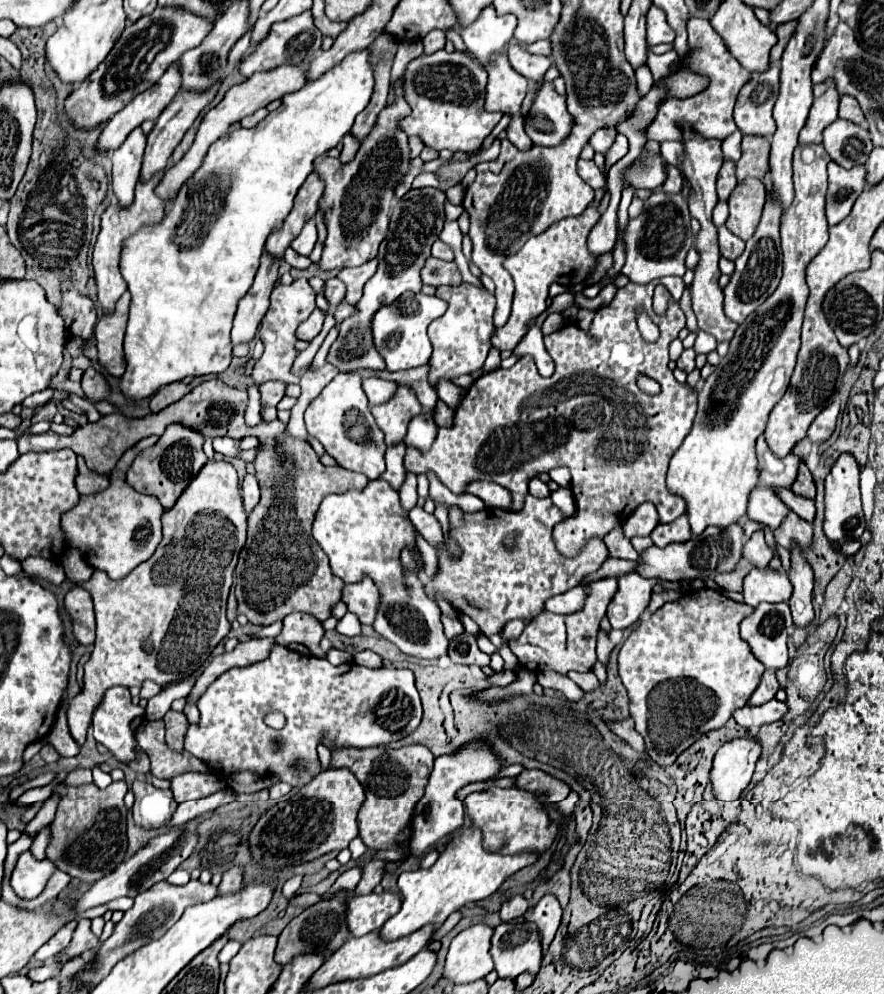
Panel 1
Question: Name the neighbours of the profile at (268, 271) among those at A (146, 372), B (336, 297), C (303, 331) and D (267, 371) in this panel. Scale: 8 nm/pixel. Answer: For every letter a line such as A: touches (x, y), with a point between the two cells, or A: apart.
A: touches (242, 296)
B: apart
C: apart
D: touches (267, 309)

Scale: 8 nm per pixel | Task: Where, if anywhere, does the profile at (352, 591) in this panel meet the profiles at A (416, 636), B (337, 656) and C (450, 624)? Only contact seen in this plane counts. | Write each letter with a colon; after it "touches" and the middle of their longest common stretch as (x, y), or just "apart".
A: touches (374, 587)
B: apart
C: apart

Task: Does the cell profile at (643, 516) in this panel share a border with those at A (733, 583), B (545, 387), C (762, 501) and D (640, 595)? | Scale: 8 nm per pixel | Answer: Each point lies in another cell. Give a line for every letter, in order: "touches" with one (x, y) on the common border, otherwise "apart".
A: apart
B: touches (640, 504)
C: apart
D: apart

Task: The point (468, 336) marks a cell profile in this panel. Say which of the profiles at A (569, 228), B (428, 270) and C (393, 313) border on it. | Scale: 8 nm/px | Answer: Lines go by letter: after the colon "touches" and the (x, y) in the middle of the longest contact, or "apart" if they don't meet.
A: touches (491, 337)
B: touches (449, 285)
C: touches (432, 322)

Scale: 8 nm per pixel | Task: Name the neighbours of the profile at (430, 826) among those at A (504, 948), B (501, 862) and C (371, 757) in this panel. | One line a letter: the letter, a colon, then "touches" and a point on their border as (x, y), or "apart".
A: apart
B: touches (456, 830)
C: touches (424, 791)

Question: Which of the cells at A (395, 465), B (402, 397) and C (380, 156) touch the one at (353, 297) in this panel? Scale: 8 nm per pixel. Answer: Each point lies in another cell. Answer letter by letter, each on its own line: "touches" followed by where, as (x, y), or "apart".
A: apart
B: apart
C: touches (359, 265)

